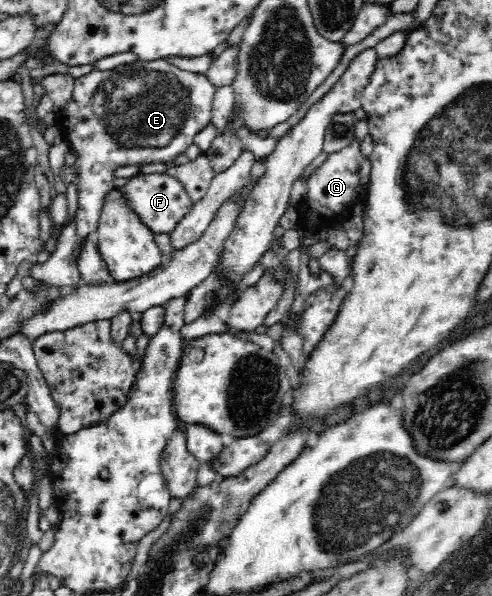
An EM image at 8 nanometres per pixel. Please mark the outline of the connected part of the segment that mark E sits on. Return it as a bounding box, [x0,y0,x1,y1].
[55,59,217,263]

